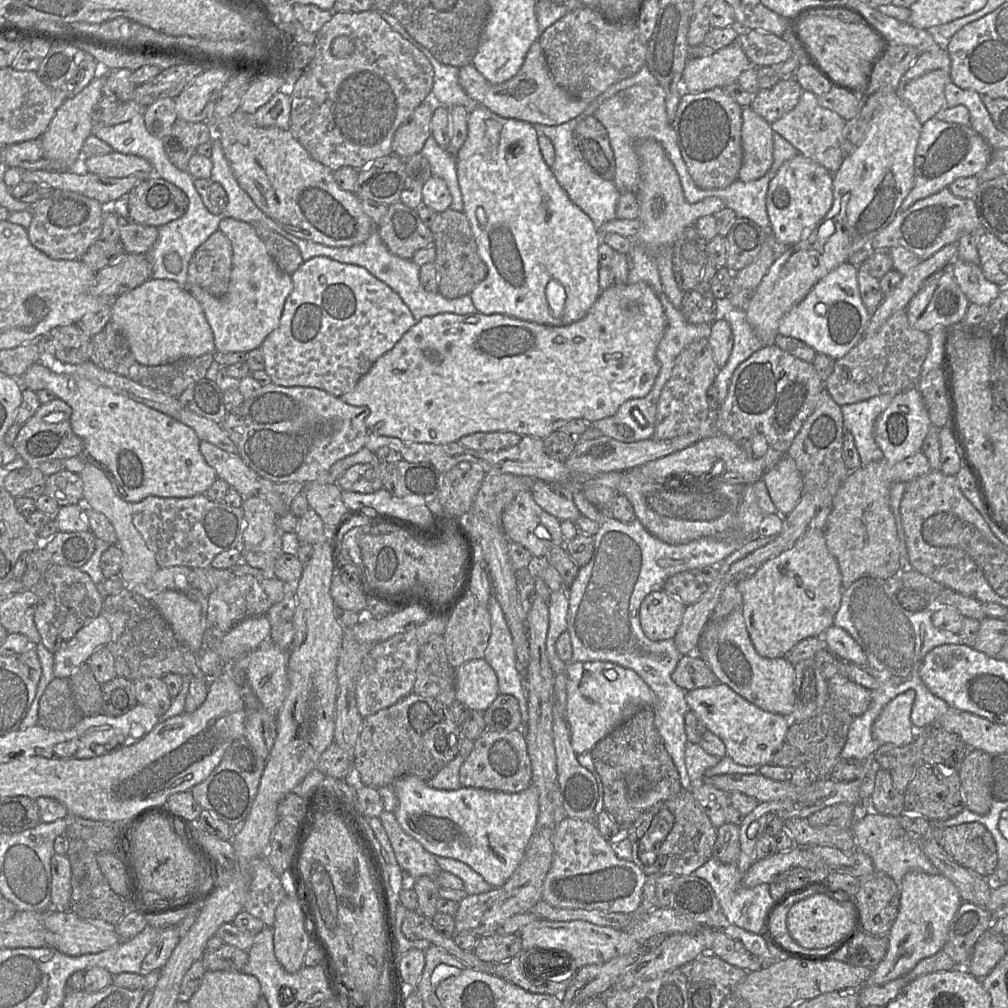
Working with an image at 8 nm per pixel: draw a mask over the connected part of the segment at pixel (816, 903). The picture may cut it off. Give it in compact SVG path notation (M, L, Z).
M825 892L798 901L787 914L791 937L805 949L824 947L844 938L853 931L856 923L855 909Z

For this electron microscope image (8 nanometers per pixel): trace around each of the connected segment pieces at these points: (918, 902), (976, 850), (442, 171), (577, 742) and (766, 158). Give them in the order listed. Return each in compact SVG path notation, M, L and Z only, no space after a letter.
M908 872L900 885L898 915L886 936L887 952L864 985L881 985L907 974L922 959L942 950L950 923L962 904L957 887L942 874Z
M979 822L938 828L932 823L930 837L961 866L984 877L992 875L999 865L992 834Z
M432 134L425 141L420 153L429 162L432 176L446 182L452 197L450 209L463 212L463 197L458 183L455 157L439 146Z
M590 661L566 664L566 720L575 753L591 752L593 747L614 729L643 708L656 705L656 696L633 670L612 662Z
M751 107L742 108L742 165L738 179L755 181L766 175L773 163L773 134L771 124Z

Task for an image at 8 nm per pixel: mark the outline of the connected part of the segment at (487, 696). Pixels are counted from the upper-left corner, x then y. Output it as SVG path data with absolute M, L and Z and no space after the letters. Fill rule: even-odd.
M485 658L470 660L455 673L456 699L470 710L484 712L500 694L497 675Z

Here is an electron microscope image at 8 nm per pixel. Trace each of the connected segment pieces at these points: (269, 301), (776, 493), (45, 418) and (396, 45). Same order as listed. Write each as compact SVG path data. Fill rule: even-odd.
M225 218L221 220L218 229L230 240L233 251L228 290L222 297L216 297L199 286L192 286L189 292L201 304L205 312L214 334L215 351L249 352L259 348L264 339L278 327L285 301L293 289L292 278L277 266L251 224Z
M786 454L764 473L762 479L778 514L787 516L804 492L802 475L794 459Z
M54 398L46 404L41 404L36 413L22 425L12 445L18 457L23 459L27 466L37 467L48 460L82 455L83 440L72 430L71 415L71 406L60 398Z
M377 10L333 13L331 20L316 33L313 58L289 90L291 98L289 130L312 159L328 167L331 171L336 171L341 167L365 169L374 160L392 154L392 140L396 130L420 104L431 98L433 78L433 67L424 54L396 32Z

